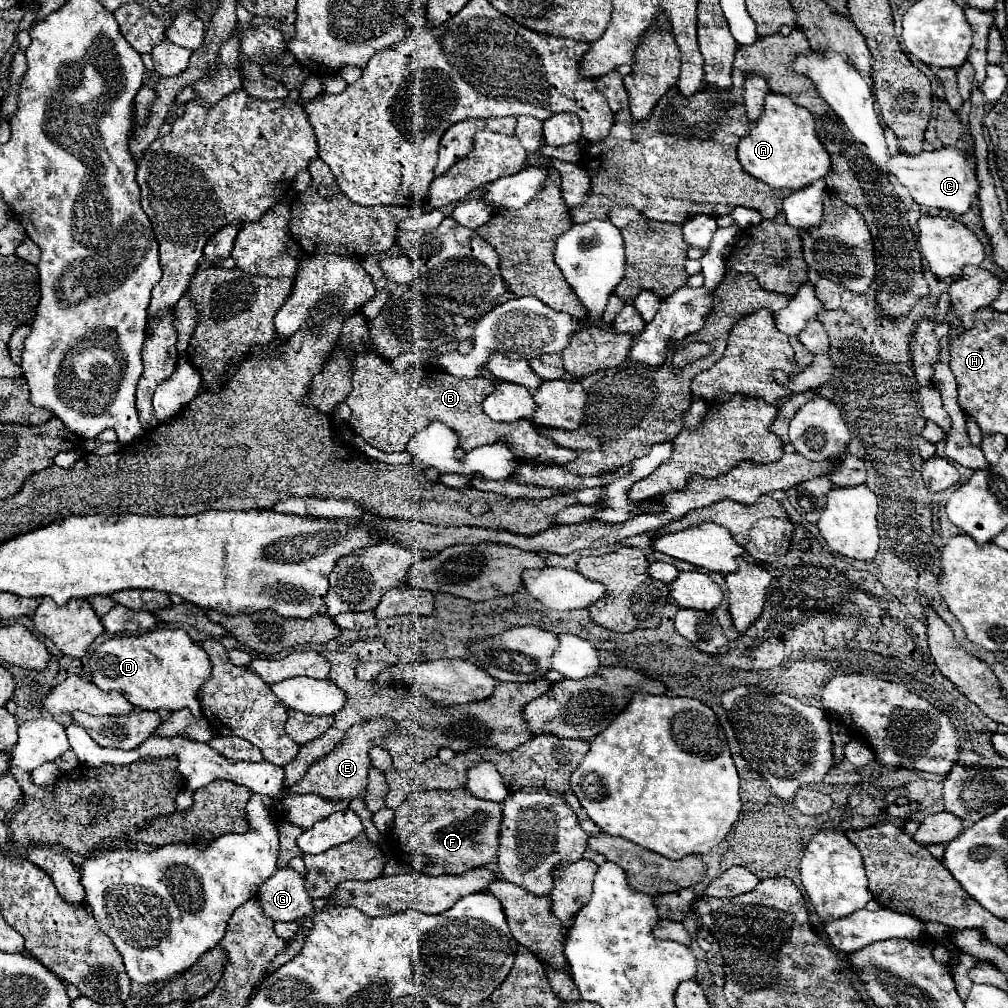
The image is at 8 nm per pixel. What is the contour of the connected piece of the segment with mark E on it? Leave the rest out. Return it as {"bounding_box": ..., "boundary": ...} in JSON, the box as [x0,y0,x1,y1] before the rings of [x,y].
{"bounding_box":[286,720,392,800],"boundary":[[[374,720],[374,722],[364,722],[362,726],[352,726],[352,730],[348,730],[344,742],[330,752],[328,756],[324,756],[320,762],[316,762],[314,766],[310,766],[310,770],[292,786],[288,788],[286,796],[290,794],[316,794],[322,796],[326,800],[354,800],[354,798],[366,798],[366,782],[368,782],[368,766],[370,766],[370,758],[368,758],[368,750],[374,746],[372,740],[380,738],[384,734],[388,734],[392,730],[392,722],[390,720]]]}

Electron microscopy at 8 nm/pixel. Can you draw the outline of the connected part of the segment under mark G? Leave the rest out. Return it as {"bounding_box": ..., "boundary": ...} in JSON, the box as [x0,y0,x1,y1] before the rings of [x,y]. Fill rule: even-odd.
{"bounding_box":[258,870,314,922],"boundary":[[[278,870],[258,890],[258,904],[272,922],[296,922],[314,914],[312,898],[306,894],[304,878],[292,870]]]}

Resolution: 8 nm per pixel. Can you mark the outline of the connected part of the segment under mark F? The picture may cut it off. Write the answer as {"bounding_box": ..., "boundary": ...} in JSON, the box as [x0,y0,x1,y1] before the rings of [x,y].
{"bounding_box":[388,788,502,874],"boundary":[[[466,788],[414,792],[396,808],[388,844],[398,856],[410,856],[424,864],[440,866],[446,874],[464,874],[470,868],[496,862],[500,822],[502,806],[498,802],[480,800]]]}

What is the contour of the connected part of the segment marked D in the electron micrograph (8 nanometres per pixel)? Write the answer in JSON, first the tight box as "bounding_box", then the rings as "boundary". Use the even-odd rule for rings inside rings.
{"bounding_box":[90,628,210,718],"boundary":[[[160,628],[138,636],[114,636],[104,640],[90,656],[90,672],[92,682],[100,690],[116,690],[142,710],[174,712],[186,706],[194,718],[202,718],[196,694],[208,680],[210,662],[208,654],[180,628]]]}

